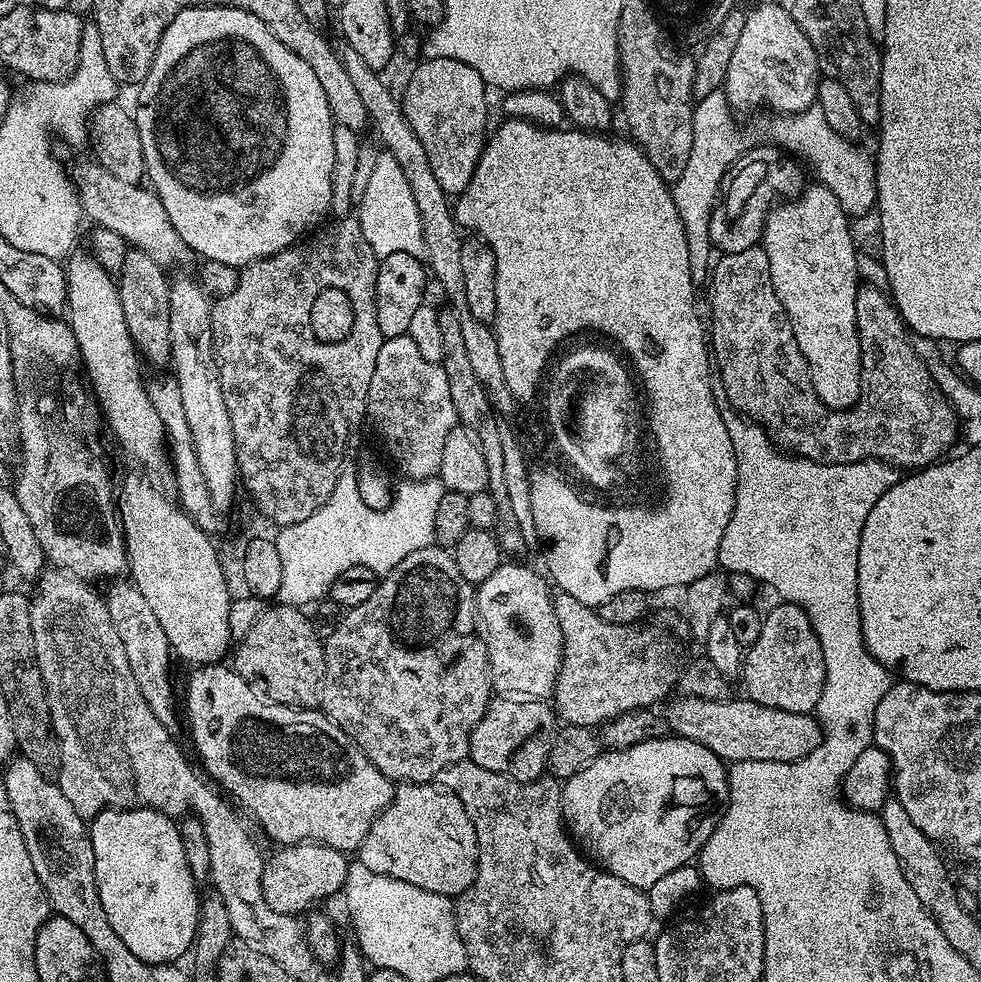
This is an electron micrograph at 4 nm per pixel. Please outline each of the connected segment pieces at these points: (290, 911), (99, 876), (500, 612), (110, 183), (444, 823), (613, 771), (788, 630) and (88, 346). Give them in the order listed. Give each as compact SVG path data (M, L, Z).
M292 842L277 856L267 857L260 889L264 904L283 916L296 916L315 900L324 900L343 889L349 857L336 848L315 842Z
M152 808L109 810L100 812L91 821L90 835L94 850L94 878L102 910L114 926L114 934L126 942L130 954L147 964L170 964L179 961L184 951L193 947L196 925L200 923L200 900L196 898L198 881L190 874L180 829L171 816L163 816Z
M502 562L486 582L476 588L476 615L482 629L484 645L488 647L490 680L501 693L523 694L528 698L548 698L556 687L556 672L560 669L560 658L564 650L562 634L556 617L554 592L543 575L524 564Z
M91 162L78 176L78 191L80 193L80 207L83 215L88 216L101 228L109 228L119 233L125 239L132 239L139 251L150 254L154 262L161 266L169 266L180 256L180 251L185 250L186 244L181 239L175 225L166 214L166 206L162 206L151 187L122 182L114 178L99 163Z
M436 782L395 785L392 800L377 811L366 838L358 849L359 863L374 874L398 878L455 898L465 892L476 877L476 831L468 811L449 788Z
M675 734L655 736L649 740L642 740L629 748L613 748L601 751L598 756L589 760L587 764L577 769L568 779L565 779L560 788L560 811L569 833L574 837L575 843L582 846L583 851L603 871L610 873L612 876L617 876L622 882L641 890L654 886L654 882L658 882L658 878L670 874L670 870L678 870L684 864L692 864L699 857L702 846L710 838L710 834L714 834L716 824L719 822L727 802L728 768L725 761L721 760L720 755L707 748L705 744Z
M787 602L777 605L763 613L762 634L758 634L758 642L747 645L743 653L742 681L748 691L745 693L747 699L764 706L811 713L820 703L826 678L822 646L803 608Z
M95 258L87 259L67 261L66 319L80 347L82 366L84 364L88 370L88 378L96 391L95 403L107 427L108 424L112 427L117 442L145 468L143 471L156 482L167 476L169 479L170 452L166 447L162 418L158 418L158 410L154 410L148 397L149 385L144 384L140 377L142 362L126 326L126 314L122 314L122 298L117 281L113 273L108 272Z

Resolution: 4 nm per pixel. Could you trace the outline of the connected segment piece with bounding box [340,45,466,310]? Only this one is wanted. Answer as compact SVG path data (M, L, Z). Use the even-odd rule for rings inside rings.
M345 45L342 50L340 52L341 61L346 66L346 72L353 83L353 87L357 88L358 95L366 105L373 129L376 128L381 140L389 149L387 151L402 166L404 176L411 184L420 214L423 240L427 243L429 255L433 256L428 262L431 273L433 270L441 288L452 299L453 306L458 310L464 310L466 309L466 290L462 277L461 243L460 237L458 238L456 234L458 224L449 197L438 184L437 176L433 174L429 159L426 158L425 148L418 142L411 126L406 122L403 105L399 102L397 95L395 98L385 82L379 77L381 75L375 69L367 66L356 50L348 45Z

